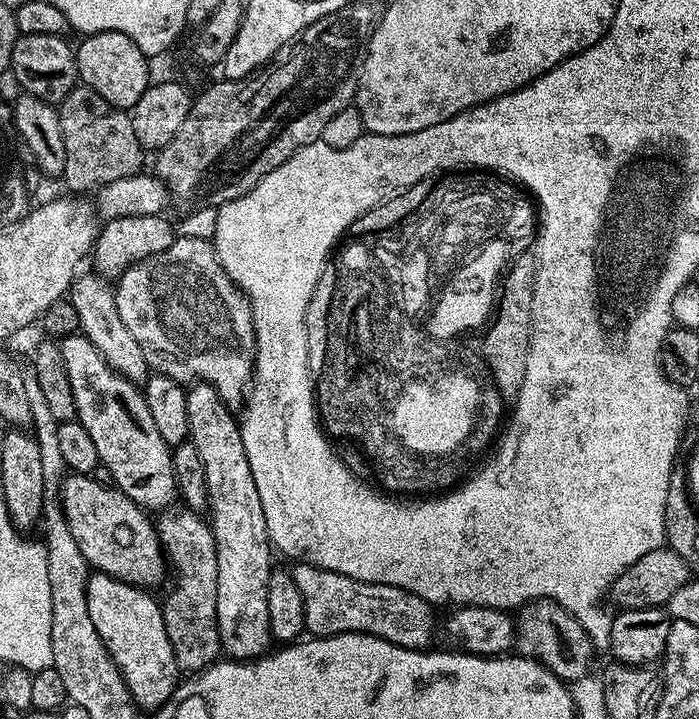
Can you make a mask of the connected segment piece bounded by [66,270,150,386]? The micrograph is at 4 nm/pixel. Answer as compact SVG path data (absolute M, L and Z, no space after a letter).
M89 270L85 276L83 273L73 280L66 299L74 306L74 310L78 310L79 331L103 354L108 365L118 374L125 376L131 384L143 385L150 375L146 354L142 354L134 334L130 334L130 330L122 323L113 285L105 277Z

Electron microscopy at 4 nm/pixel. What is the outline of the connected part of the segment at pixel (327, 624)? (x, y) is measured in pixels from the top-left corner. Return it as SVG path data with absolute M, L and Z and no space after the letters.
M296 562L290 571L294 586L298 586L298 594L302 594L305 629L313 637L361 632L403 648L424 650L431 645L428 643L432 640L432 627L436 624L432 617L434 608L422 598L398 586L346 578L346 574L334 574L334 570L322 570L313 564Z

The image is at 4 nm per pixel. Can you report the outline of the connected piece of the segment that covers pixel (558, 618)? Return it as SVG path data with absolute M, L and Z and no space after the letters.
M550 599L534 600L519 611L516 618L515 649L519 655L536 660L565 682L573 682L585 676L592 664L596 650L592 639L564 607Z

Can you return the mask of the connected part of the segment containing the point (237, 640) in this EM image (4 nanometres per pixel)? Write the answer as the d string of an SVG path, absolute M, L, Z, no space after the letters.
M196 382L187 389L186 418L190 442L202 458L206 490L208 491L208 512L216 553L218 554L218 634L223 655L229 660L254 660L269 651L274 641L266 598L268 583L274 571L272 556L274 549L268 539L266 514L262 514L262 498L258 498L258 486L254 486L254 474L250 474L250 461L246 459L246 446L242 446L242 434L233 409L222 402L218 390L203 382Z

